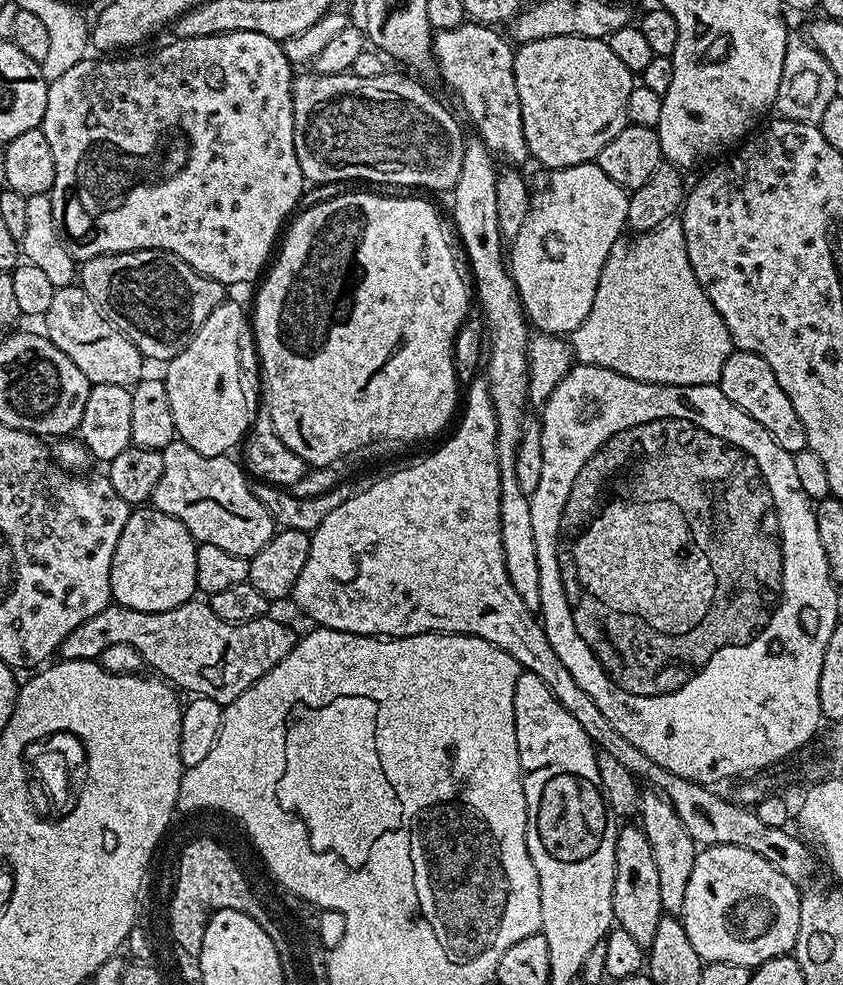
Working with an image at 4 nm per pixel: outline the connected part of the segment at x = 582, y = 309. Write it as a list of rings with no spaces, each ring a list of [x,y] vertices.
[[[593,161],[540,172],[530,184],[530,210],[518,234],[510,242],[509,272],[519,290],[520,302],[529,323],[545,335],[566,336],[578,328],[593,306],[602,266],[627,225],[629,193],[607,177],[600,165]]]

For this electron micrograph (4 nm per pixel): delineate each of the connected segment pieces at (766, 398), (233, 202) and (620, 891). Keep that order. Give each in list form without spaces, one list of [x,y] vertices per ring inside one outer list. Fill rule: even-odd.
[[[733,350],[730,358],[726,358],[726,366],[722,366],[718,386],[722,394],[726,394],[726,398],[730,398],[734,406],[750,414],[750,418],[754,418],[754,422],[758,422],[758,426],[762,426],[762,430],[766,430],[770,438],[774,438],[774,442],[782,446],[782,450],[795,454],[807,449],[806,426],[802,426],[802,418],[798,418],[798,413],[794,410],[794,402],[786,398],[786,390],[778,386],[778,378],[774,378],[774,370],[770,370],[766,358]]]
[[[227,32],[185,40],[176,38],[173,41],[173,44],[168,44],[149,56],[128,56],[125,60],[86,58],[78,62],[78,66],[66,70],[62,78],[49,83],[42,127],[46,142],[50,142],[50,150],[54,154],[54,182],[50,195],[56,229],[64,239],[66,250],[78,262],[111,252],[158,248],[161,252],[173,252],[198,274],[225,286],[248,284],[256,279],[259,281],[277,247],[278,237],[286,221],[297,211],[296,203],[306,187],[302,166],[298,166],[298,154],[294,150],[294,66],[286,58],[283,43],[274,38],[266,38],[266,34]]]
[[[639,826],[621,827],[616,834],[612,915],[615,923],[626,930],[626,934],[632,935],[639,944],[645,946],[654,942],[654,930],[658,930],[658,922],[665,915],[662,897],[658,891],[658,866],[654,863],[654,850],[650,850],[650,842],[644,829]]]

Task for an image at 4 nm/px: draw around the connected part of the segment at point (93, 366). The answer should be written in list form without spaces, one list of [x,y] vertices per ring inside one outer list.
[[[79,286],[58,288],[50,301],[50,310],[46,310],[42,318],[42,324],[48,340],[54,342],[54,346],[58,346],[58,350],[62,350],[62,354],[66,354],[66,358],[70,358],[70,362],[74,362],[74,366],[82,370],[82,374],[86,374],[89,384],[109,384],[131,389],[145,379],[146,357],[138,350],[138,346],[134,346],[134,342],[130,342],[130,338],[126,338],[126,334],[122,334],[122,330],[113,326],[112,321],[101,312],[94,298],[90,298],[90,294],[86,294],[84,288]]]

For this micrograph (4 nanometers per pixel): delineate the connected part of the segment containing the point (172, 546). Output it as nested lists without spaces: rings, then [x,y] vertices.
[[[140,506],[129,511],[126,526],[122,526],[122,538],[118,538],[118,546],[114,546],[114,558],[110,562],[112,600],[130,610],[161,612],[174,610],[193,599],[198,592],[194,570],[197,543],[190,530],[186,530],[178,518],[170,518],[170,514],[162,514],[151,506]]]

